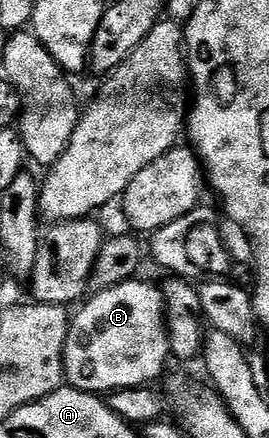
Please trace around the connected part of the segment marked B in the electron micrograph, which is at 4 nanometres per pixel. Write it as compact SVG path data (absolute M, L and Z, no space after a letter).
M134 279L124 281L107 291L93 293L90 301L72 314L65 340L64 380L72 388L85 393L108 395L115 389L139 389L153 383L166 372L165 360L170 360L169 331L165 320L165 303L160 288L155 284Z

